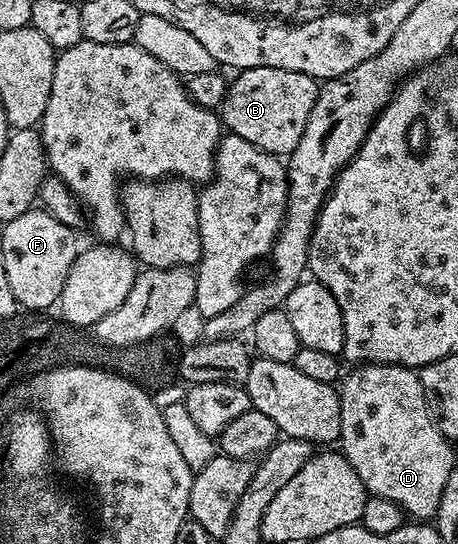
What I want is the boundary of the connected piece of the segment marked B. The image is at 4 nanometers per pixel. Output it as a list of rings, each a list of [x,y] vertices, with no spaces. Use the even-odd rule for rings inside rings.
[[[250,67],[241,69],[231,78],[224,102],[220,104],[218,116],[223,128],[234,135],[242,135],[246,143],[254,143],[262,151],[284,159],[298,147],[298,139],[302,139],[302,131],[306,131],[306,119],[310,119],[310,111],[316,102],[318,92],[317,78],[302,75],[298,71],[286,71],[282,67]]]

